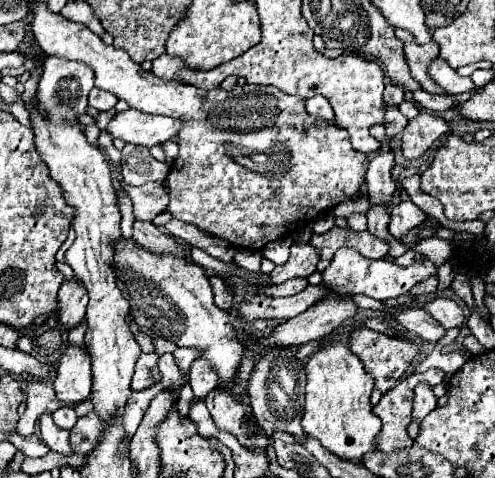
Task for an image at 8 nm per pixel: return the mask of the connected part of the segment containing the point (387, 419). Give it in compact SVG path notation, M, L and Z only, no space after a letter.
M431 368L426 373L414 373L402 379L394 389L382 395L380 403L372 409L382 419L382 431L378 433L378 449L384 453L394 453L400 449L412 447L414 439L406 433L412 419L412 402L414 387L418 381L430 383L430 387L438 385L444 379L444 371Z

